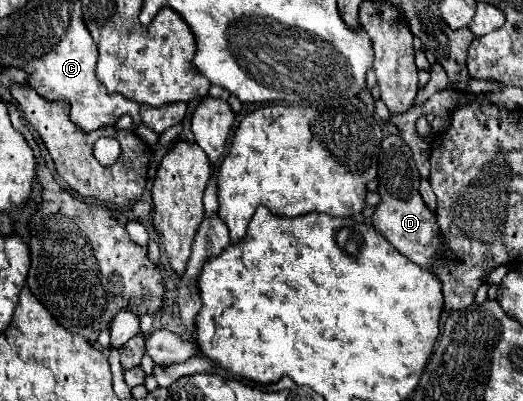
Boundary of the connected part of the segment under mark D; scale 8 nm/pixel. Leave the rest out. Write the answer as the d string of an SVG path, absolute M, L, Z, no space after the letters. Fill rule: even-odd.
M388 134L382 140L382 154L380 154L380 166L378 166L380 204L374 210L372 226L400 254L410 258L414 264L428 268L432 256L442 248L442 244L440 244L440 234L438 234L434 212L426 208L418 192L418 184L420 184L420 172L412 160L410 146L398 134Z

